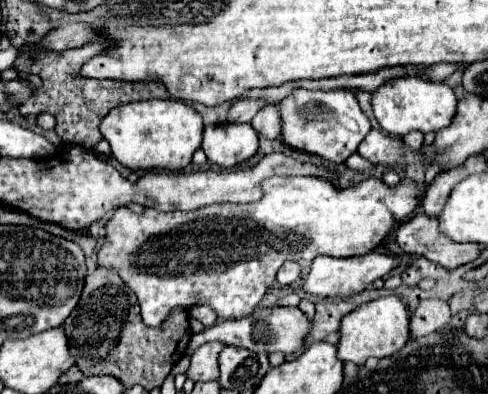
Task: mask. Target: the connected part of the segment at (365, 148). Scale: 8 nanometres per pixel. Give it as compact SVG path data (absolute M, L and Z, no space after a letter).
M380 130L368 132L364 142L360 142L358 146L358 154L370 160L372 164L384 164L390 168L396 168L404 158L402 144L396 138L384 136Z

